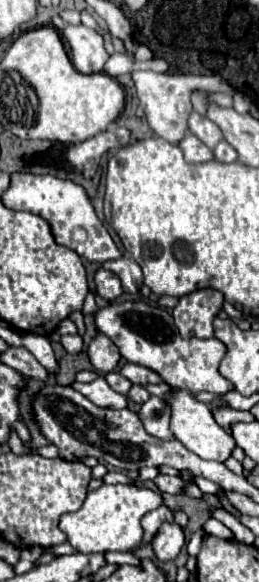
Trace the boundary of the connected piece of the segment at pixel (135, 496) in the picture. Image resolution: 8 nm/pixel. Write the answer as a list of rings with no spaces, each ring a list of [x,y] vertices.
[[[100,486],[98,490],[90,490],[82,508],[78,512],[62,514],[60,530],[66,534],[68,542],[76,552],[92,554],[92,552],[128,552],[142,542],[142,526],[140,520],[146,512],[154,510],[162,504],[162,496],[148,488],[138,486]]]

